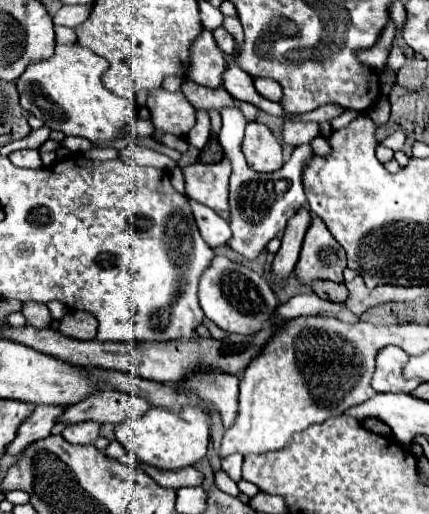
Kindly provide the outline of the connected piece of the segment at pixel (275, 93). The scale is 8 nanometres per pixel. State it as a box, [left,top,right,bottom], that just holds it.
[254,78,284,100]

